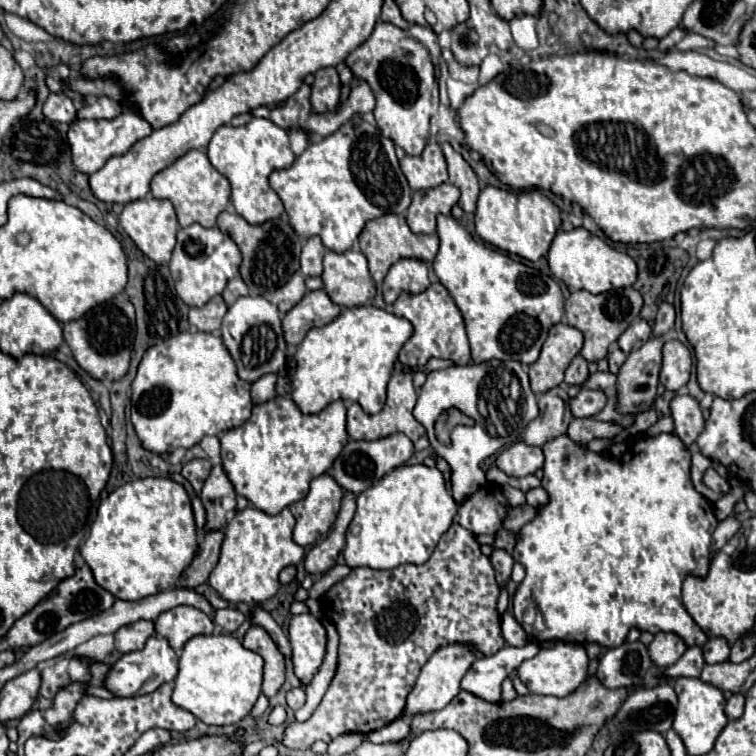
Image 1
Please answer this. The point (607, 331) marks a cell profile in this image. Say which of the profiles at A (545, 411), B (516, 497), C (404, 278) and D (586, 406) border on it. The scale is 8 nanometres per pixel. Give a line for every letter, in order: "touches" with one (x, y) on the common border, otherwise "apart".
A: apart
B: apart
C: apart
D: apart

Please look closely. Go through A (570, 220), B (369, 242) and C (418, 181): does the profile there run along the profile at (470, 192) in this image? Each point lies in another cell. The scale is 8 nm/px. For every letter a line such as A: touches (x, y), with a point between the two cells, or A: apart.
A: apart
B: apart
C: touches (446, 161)

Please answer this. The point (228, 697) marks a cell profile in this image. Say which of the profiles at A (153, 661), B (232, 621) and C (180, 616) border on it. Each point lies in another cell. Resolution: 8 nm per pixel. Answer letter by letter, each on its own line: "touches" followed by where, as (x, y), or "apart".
A: touches (177, 667)
B: touches (227, 632)
C: touches (196, 635)

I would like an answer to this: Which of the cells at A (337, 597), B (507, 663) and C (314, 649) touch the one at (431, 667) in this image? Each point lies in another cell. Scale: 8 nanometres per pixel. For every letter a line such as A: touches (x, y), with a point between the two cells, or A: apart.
A: touches (428, 660)
B: touches (465, 673)
C: apart

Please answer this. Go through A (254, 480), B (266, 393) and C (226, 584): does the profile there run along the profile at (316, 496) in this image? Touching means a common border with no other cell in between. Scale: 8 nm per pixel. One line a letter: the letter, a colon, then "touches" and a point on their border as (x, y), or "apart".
A: touches (308, 488)
B: apart
C: touches (293, 529)

